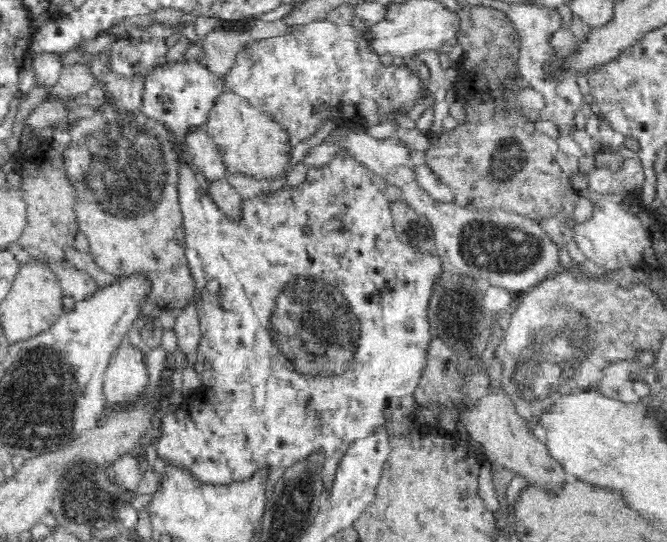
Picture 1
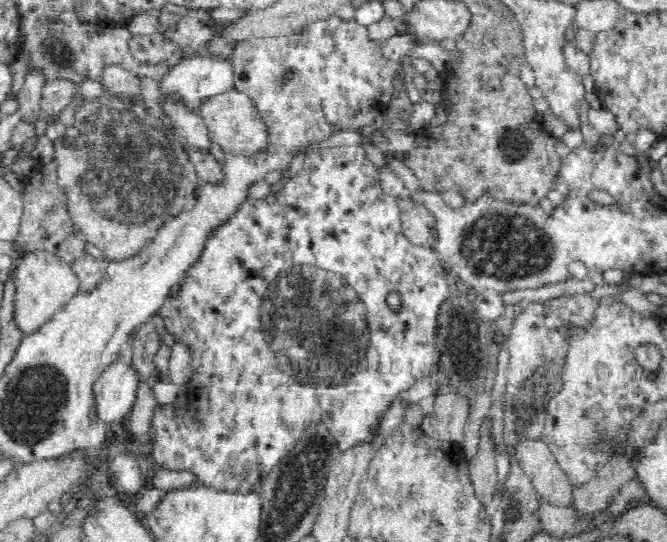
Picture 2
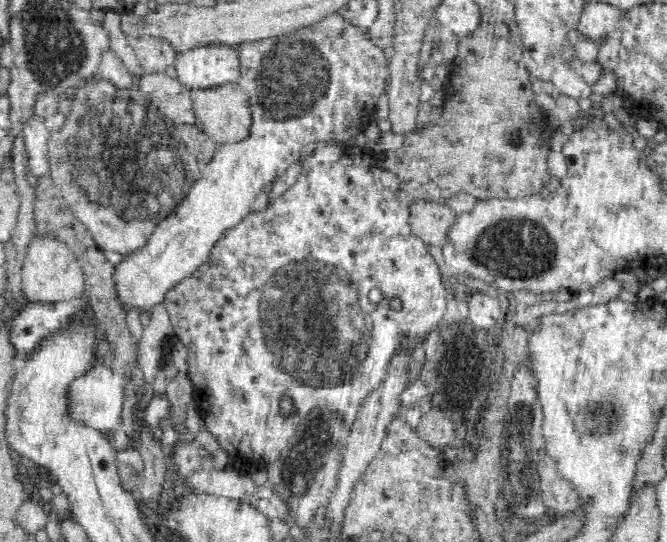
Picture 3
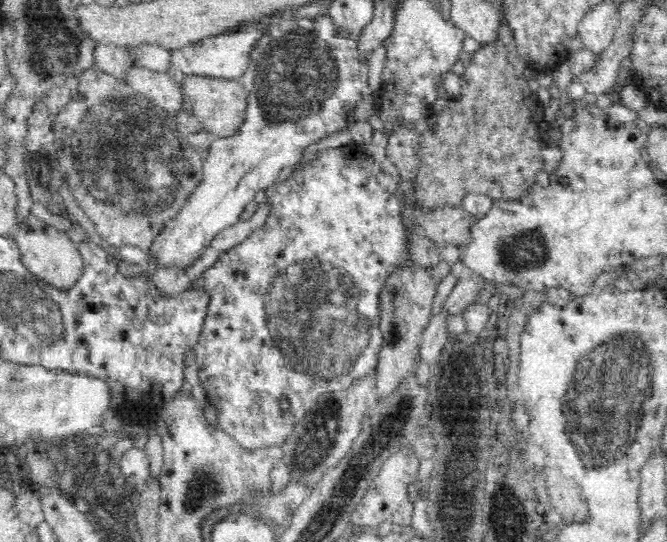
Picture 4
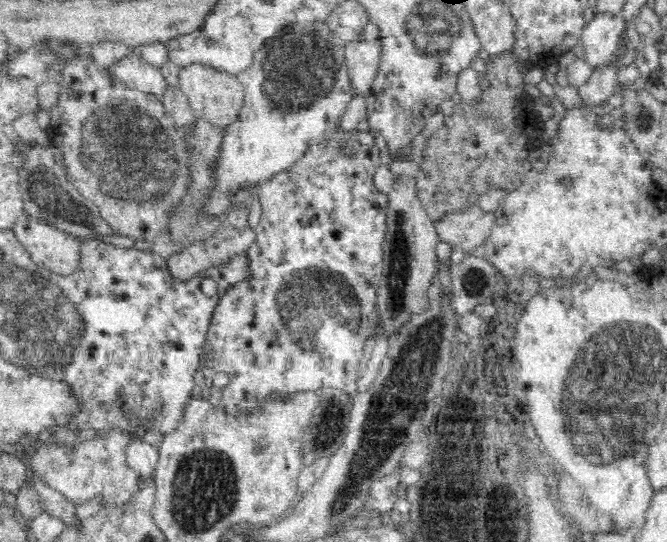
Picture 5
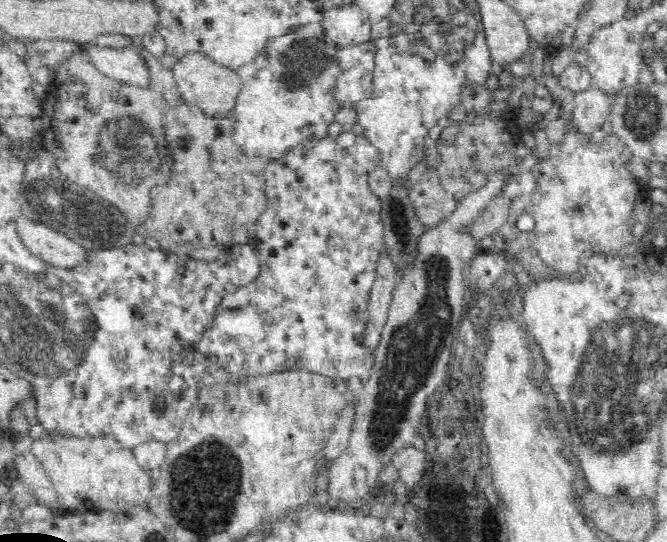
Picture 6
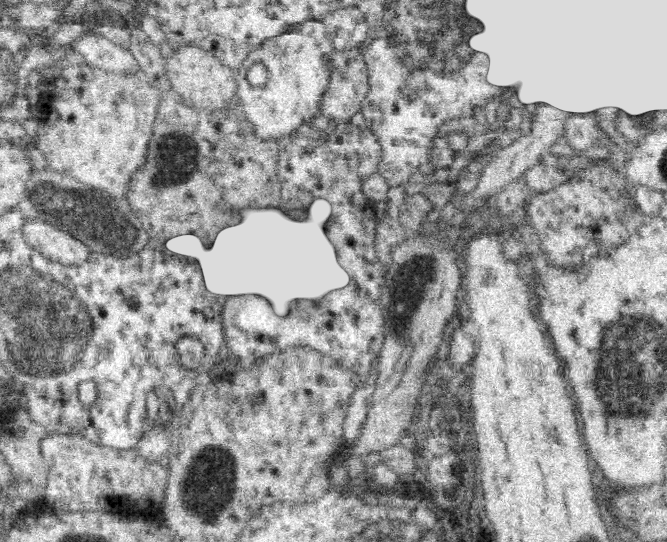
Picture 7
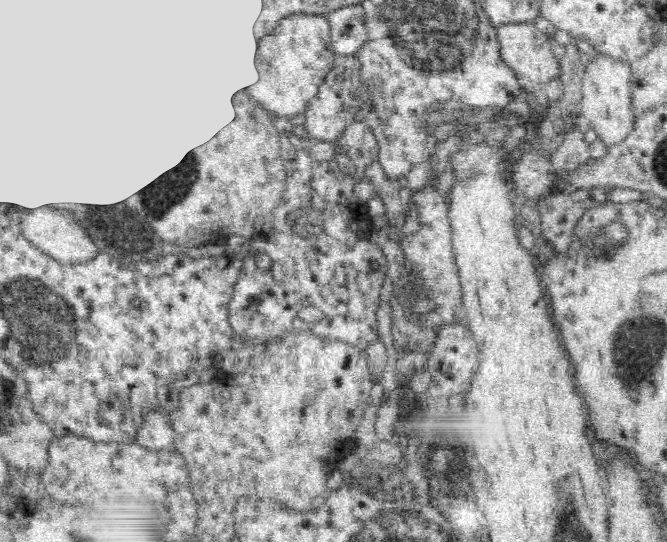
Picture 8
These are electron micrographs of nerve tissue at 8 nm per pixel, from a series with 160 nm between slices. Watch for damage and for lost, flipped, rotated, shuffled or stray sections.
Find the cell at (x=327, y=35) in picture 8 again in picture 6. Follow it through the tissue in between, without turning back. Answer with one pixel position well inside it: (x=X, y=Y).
(x=286, y=98)

